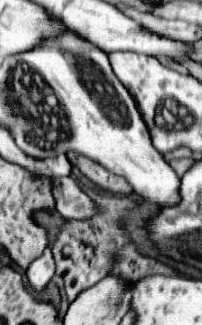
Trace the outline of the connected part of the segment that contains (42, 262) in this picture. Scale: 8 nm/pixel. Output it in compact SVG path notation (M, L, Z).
M45 250L45 254L35 258L31 262L31 266L27 268L27 278L37 292L41 292L47 286L47 282L53 278L53 274L55 274L55 262L53 262L51 250Z

